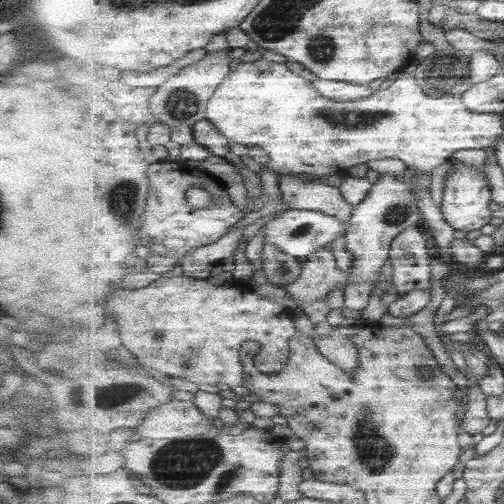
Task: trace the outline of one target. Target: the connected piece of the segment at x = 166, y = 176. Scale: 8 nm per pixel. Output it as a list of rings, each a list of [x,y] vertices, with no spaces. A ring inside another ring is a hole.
[[[158,162],[151,165],[150,198],[142,227],[138,232],[138,244],[151,249],[152,255],[184,258],[194,248],[217,243],[229,234],[234,224],[244,218],[244,212],[234,205],[226,188],[206,171],[189,167],[188,163]],[[192,186],[208,189],[214,195],[210,208],[196,209],[188,202],[187,192]]]

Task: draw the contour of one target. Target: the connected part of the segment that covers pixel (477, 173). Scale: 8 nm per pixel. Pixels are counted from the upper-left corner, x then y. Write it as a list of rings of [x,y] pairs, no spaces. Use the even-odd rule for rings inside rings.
[[[466,164],[455,166],[449,171],[444,182],[443,196],[442,207],[446,220],[456,229],[462,230],[464,233],[474,232],[492,222],[494,214],[492,214],[490,206],[492,206],[493,186],[486,169],[466,166]]]

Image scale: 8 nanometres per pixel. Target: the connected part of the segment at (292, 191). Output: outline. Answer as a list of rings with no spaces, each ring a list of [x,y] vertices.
[[[289,175],[279,177],[283,199],[296,210],[316,210],[349,223],[356,207],[346,202],[342,188],[319,180],[303,180]]]

